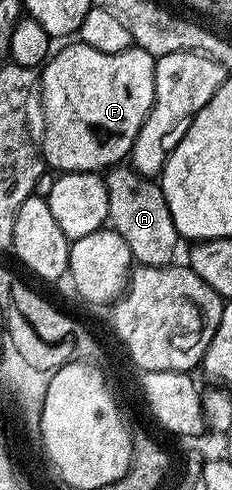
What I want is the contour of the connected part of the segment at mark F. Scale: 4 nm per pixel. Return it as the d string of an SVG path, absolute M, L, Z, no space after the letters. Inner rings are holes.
M70 42L67 48L62 48L53 53L47 59L44 67L40 72L40 93L42 92L42 104L46 107L46 133L40 136L40 147L42 155L51 169L63 172L96 172L101 173L103 170L109 170L115 166L121 165L129 157L130 151L134 148L138 135L144 126L146 119L154 106L154 66L156 57L148 54L144 49L137 46L131 46L124 49L123 52L116 54L104 54L100 50L92 50L92 46L81 42Z

